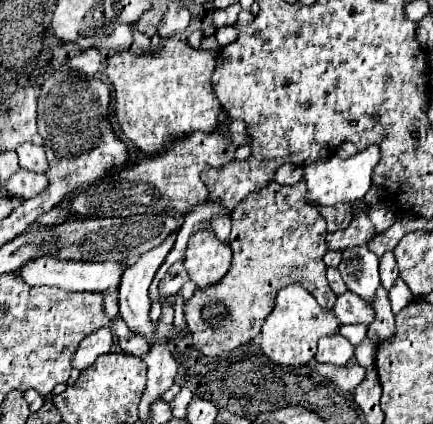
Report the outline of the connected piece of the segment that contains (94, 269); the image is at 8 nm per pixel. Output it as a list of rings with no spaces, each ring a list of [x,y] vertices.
[[[37,256],[27,260],[19,274],[31,286],[57,286],[63,290],[77,290],[77,292],[105,292],[113,286],[119,286],[123,276],[123,264],[115,262],[81,262],[81,260],[59,260],[53,256]]]

